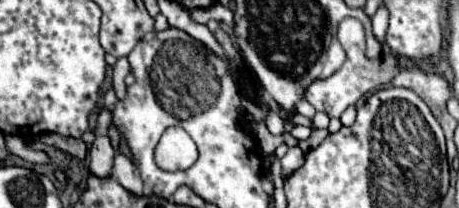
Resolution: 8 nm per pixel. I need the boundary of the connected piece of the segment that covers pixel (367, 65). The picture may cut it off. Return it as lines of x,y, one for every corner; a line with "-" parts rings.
344,18
338,26
338,40
342,44
342,48
348,54
348,60
344,62
344,66
332,74
326,80
316,80
314,84
310,84
310,88
306,90
306,100
320,112
326,112
330,118
340,118
340,114
348,108
354,106
364,94
378,90
380,86
386,88
390,84
390,80
400,72
400,62
394,54
390,54
388,50
382,52
380,58
376,60
368,60
366,58
366,40
364,40
364,26
360,24
360,20
356,18

